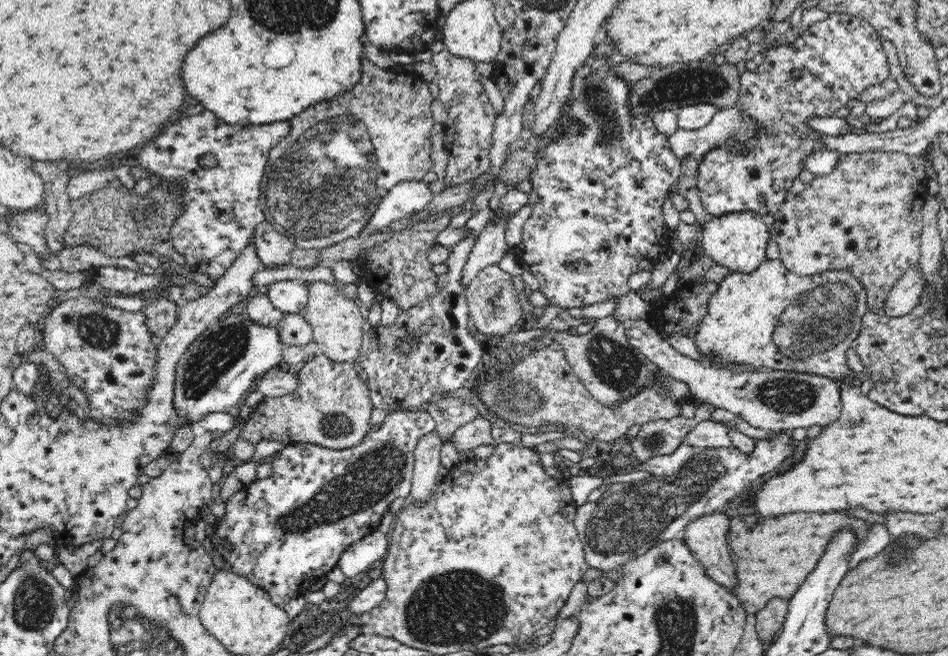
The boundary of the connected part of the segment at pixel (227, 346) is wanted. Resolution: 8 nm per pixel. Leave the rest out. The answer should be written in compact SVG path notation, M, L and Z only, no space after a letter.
M246 314L224 315L210 325L188 350L180 357L176 367L176 382L173 405L180 417L184 417L183 425L192 425L206 414L212 412L230 412L234 406L243 405L243 401L253 390L255 382L270 369L283 367L282 352L284 344L280 339L278 327L264 326L248 319Z

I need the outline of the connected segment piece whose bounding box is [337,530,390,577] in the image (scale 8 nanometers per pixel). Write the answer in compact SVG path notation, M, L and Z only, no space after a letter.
M379 530L371 532L368 536L350 544L341 554L337 566L347 577L361 576L368 566L383 560L388 545L390 545L388 534Z

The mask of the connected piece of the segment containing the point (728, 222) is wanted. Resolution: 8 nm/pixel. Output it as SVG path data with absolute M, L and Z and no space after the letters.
M740 212L712 217L700 225L702 253L706 253L713 262L726 266L734 272L752 274L757 266L766 260L766 245L770 238L769 228L762 215L754 212Z

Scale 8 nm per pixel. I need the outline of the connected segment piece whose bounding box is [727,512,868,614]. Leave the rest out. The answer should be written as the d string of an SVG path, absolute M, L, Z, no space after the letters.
M798 512L780 515L778 518L762 518L752 513L731 518L728 522L727 545L732 548L737 585L730 591L742 603L747 613L752 614L758 614L771 598L789 600L820 560L832 534L848 526L852 526L862 542L868 530L866 522L848 518L844 514Z

